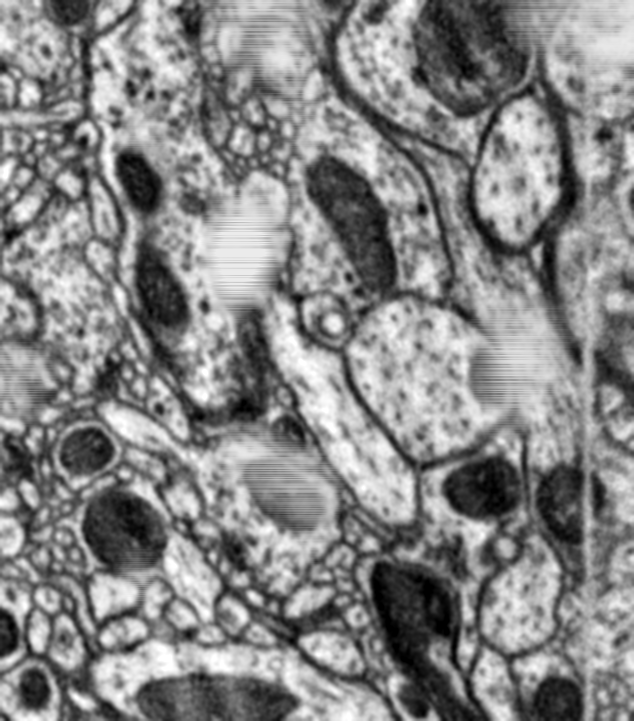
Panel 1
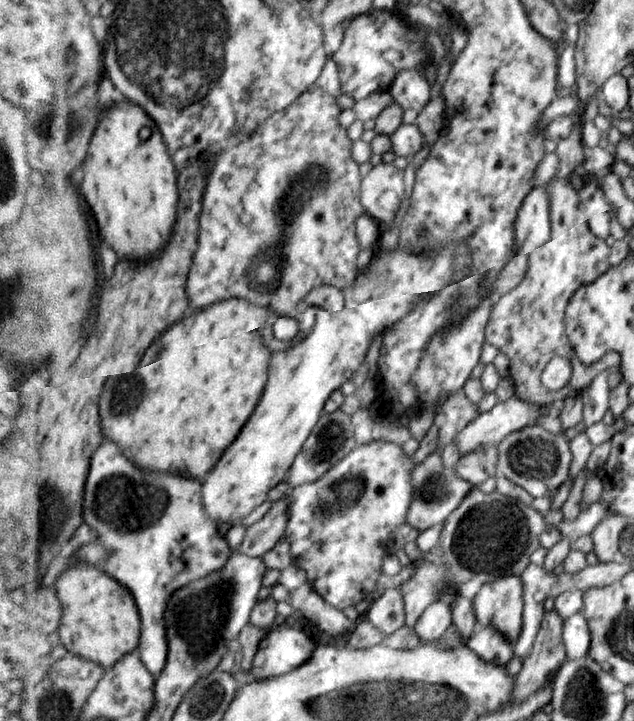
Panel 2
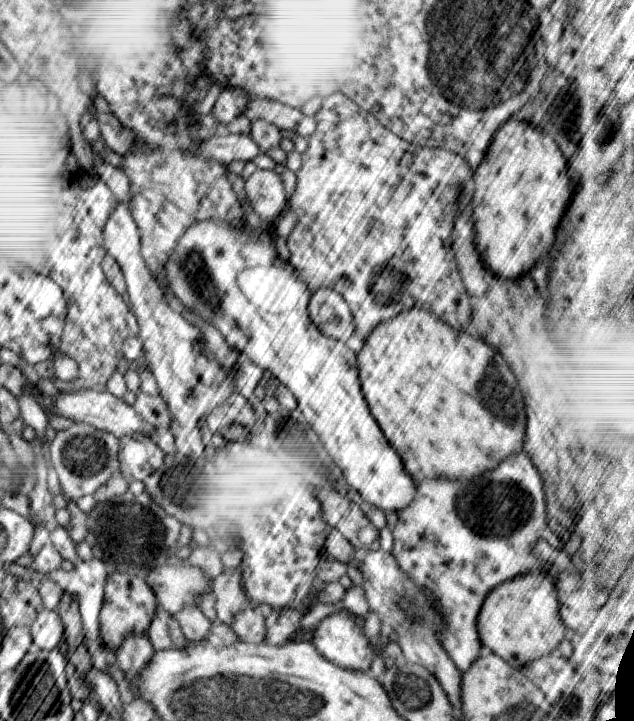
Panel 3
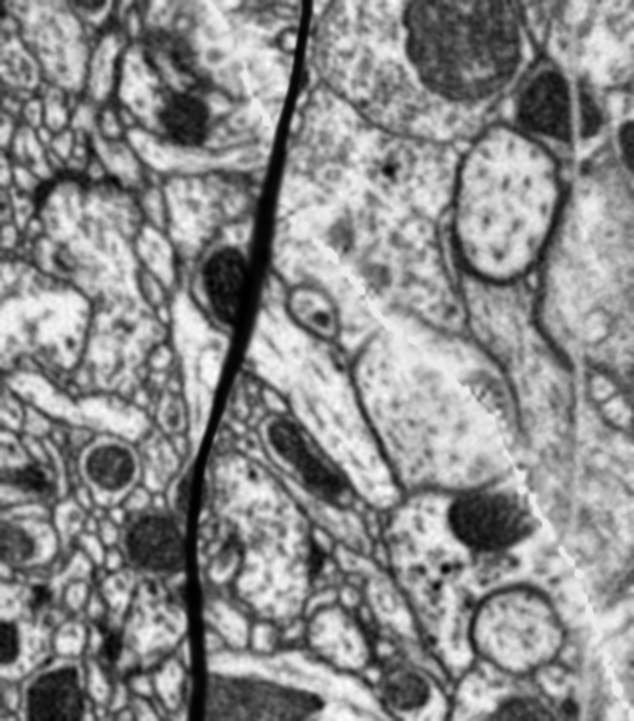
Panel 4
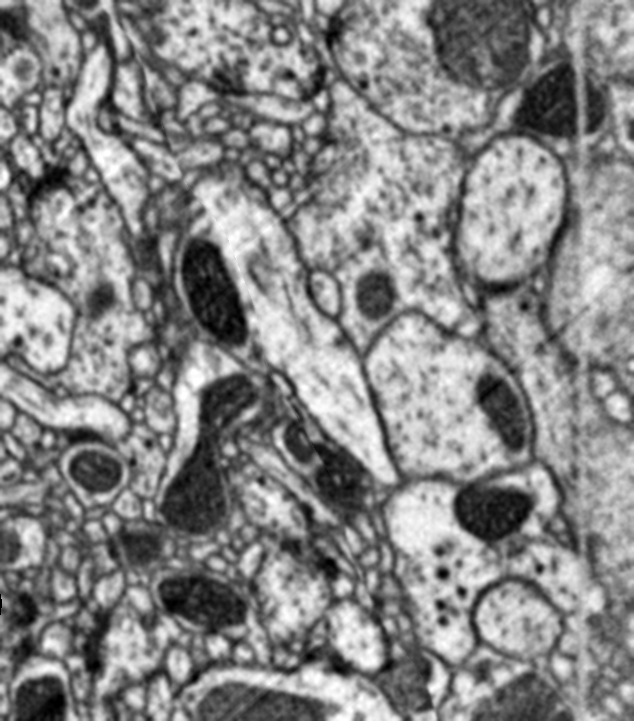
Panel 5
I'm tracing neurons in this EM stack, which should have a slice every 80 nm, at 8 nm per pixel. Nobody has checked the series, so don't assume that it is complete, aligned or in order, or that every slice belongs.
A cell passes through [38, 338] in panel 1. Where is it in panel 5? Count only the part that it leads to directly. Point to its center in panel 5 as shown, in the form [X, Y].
[81, 244]

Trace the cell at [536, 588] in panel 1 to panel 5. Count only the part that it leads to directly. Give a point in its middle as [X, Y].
[513, 618]

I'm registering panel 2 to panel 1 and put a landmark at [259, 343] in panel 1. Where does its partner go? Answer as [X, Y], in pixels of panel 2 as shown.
[360, 348]

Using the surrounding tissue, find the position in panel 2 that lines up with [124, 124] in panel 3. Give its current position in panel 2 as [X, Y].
[523, 119]

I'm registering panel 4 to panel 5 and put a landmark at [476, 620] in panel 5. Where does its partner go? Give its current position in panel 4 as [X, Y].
[476, 636]

